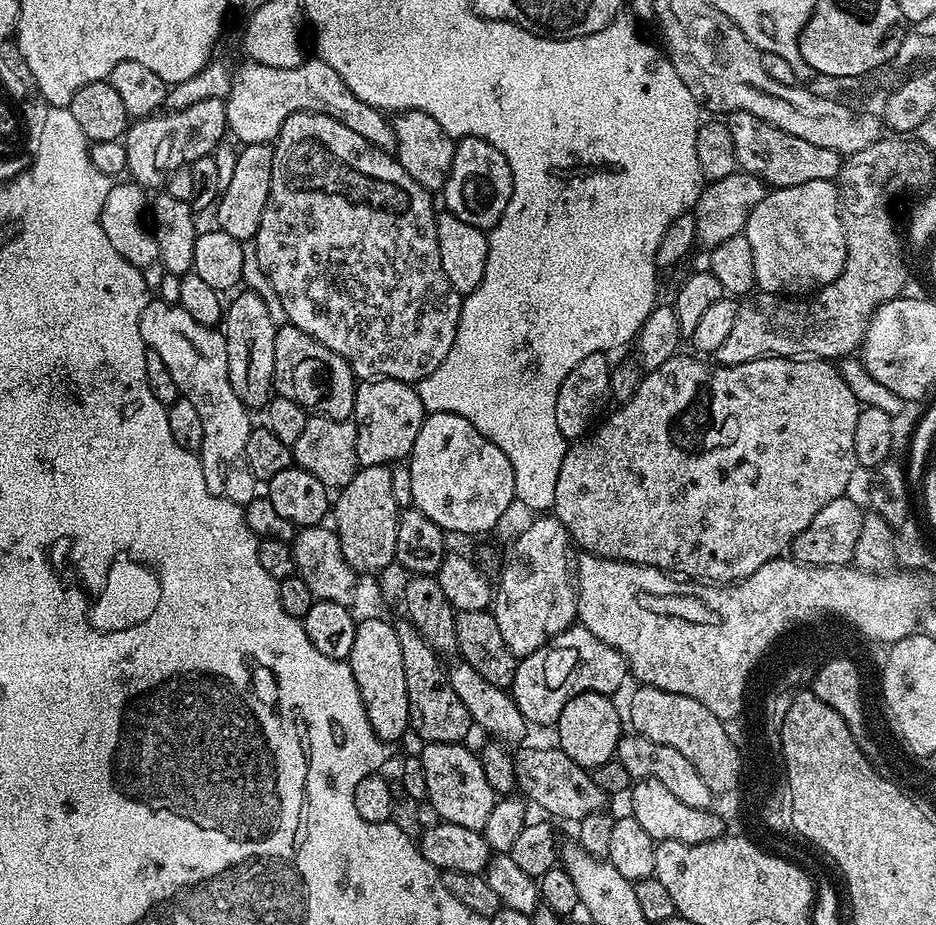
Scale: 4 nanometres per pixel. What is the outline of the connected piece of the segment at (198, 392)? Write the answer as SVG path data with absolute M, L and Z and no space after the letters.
M161 298L149 299L146 310L142 310L140 329L148 351L158 354L158 358L166 362L166 370L170 370L174 378L177 393L188 400L194 410L198 410L198 418L202 421L202 446L198 455L210 494L241 506L250 503L258 494L258 482L250 470L250 462L246 462L246 438L250 438L254 421L248 417L251 416L249 409L244 407L238 394L234 394L234 386L230 386L223 331L202 322L194 322L194 318L190 318L190 314L186 314L186 310L180 307L179 303Z

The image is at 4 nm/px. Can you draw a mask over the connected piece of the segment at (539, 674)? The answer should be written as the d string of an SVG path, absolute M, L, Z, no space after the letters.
M573 626L558 633L553 640L548 641L538 650L534 650L534 654L523 657L517 663L510 691L518 710L522 710L524 719L529 725L548 724L548 726L552 726L562 714L566 702L570 702L570 698L583 692L597 692L603 696L612 696L623 686L624 679L629 679L629 676L628 662L621 652L606 646L606 642L594 638L594 634L590 634L590 630L586 630L582 626Z

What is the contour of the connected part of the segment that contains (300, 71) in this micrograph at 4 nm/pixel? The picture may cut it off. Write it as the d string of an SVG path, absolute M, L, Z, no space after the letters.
M319 58L305 59L304 63L293 68L275 68L244 62L240 69L235 69L230 95L230 132L231 135L234 134L240 139L241 145L266 144L275 141L276 136L282 130L282 122L286 122L286 118L290 118L290 114L295 112L326 114L330 118L350 126L350 130L354 130L354 134L362 134L362 138L366 138L366 142L378 146L383 152L395 153L396 135L392 129L392 120L380 109L362 102L360 98L354 98L354 94L350 94L350 90L346 86L346 82L342 82L342 78L338 78L338 73L330 66L326 66L326 62L322 62Z

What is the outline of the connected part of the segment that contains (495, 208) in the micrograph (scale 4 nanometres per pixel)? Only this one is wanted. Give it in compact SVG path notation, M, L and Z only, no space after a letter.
M465 136L456 140L454 162L450 166L450 178L444 183L443 207L463 222L489 230L502 218L512 197L510 162L490 142L477 136Z

